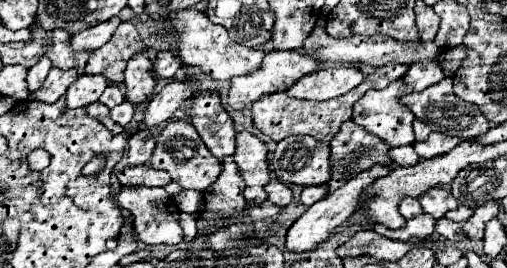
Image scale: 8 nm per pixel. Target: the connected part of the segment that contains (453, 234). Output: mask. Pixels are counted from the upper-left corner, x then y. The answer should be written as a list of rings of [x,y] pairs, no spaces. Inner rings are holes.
[[[441,218],[435,224],[435,234],[447,240],[465,240],[465,232],[461,228],[461,224],[449,220],[449,218]]]

